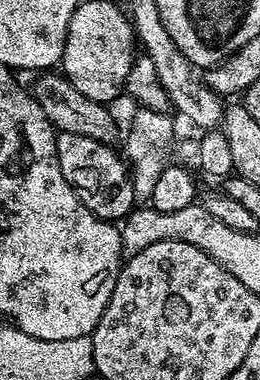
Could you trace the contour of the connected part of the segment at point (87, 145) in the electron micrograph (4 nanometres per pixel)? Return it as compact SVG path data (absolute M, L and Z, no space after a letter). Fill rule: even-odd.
M64 133L57 137L57 160L63 169L63 177L67 177L67 185L75 189L79 201L101 219L121 221L135 207L133 183L124 161L113 150L110 144L91 141L91 137Z

